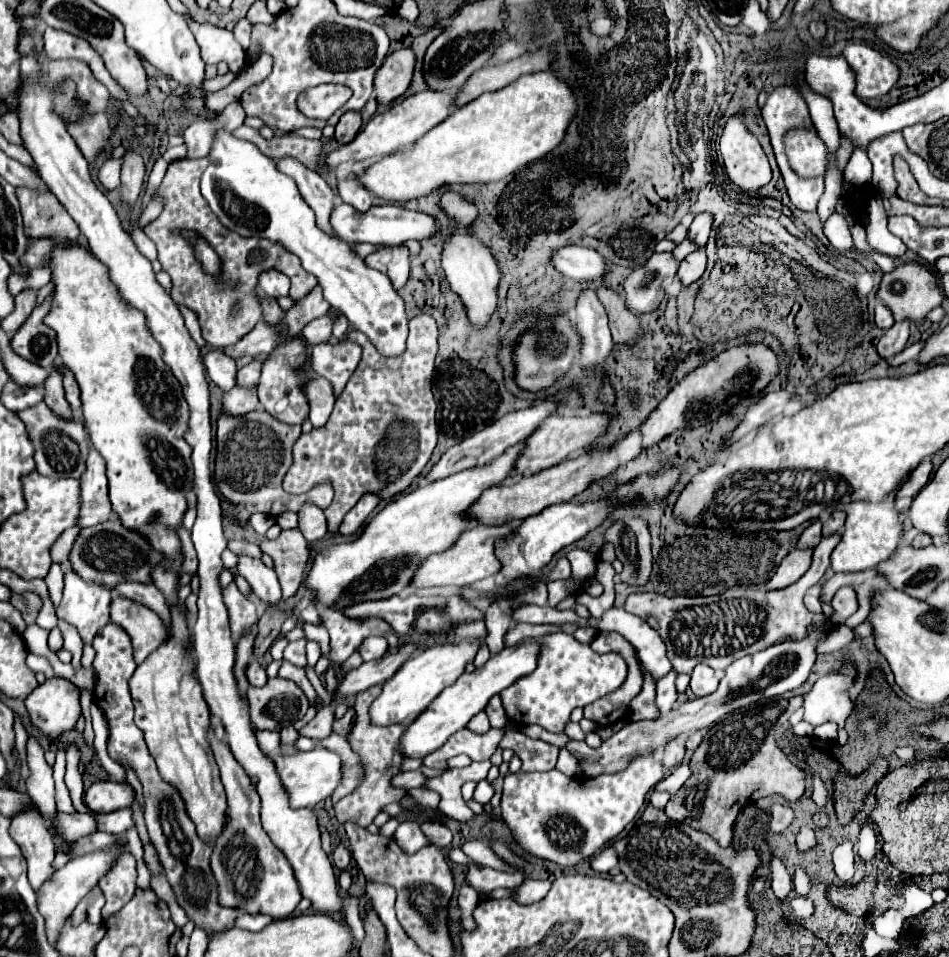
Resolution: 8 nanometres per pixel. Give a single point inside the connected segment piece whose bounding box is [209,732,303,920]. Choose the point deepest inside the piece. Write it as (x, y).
(252, 874)

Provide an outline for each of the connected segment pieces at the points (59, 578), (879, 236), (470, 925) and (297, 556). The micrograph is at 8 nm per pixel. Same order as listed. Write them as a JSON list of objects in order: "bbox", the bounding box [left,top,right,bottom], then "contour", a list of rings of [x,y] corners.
[{"bbox":[48,564,63,602],"contour":[[[53,564],[53,566],[50,567],[48,580],[51,582],[51,589],[48,589],[49,597],[57,598],[57,602],[59,602],[63,592],[63,570],[61,570],[59,564]]]},{"bbox":[867,196,907,256],"contour":[[[879,196],[871,198],[869,206],[869,224],[867,224],[867,242],[871,248],[889,254],[889,256],[903,256],[907,252],[907,246],[889,232],[887,228],[887,212],[883,208],[883,202]]]},{"bbox":[459,888,479,930],"contour":[[[461,888],[459,892],[459,908],[461,908],[461,920],[465,930],[475,930],[475,920],[473,920],[473,910],[479,904],[479,894],[471,888]]]},{"bbox":[261,530,309,600],"contour":[[[283,530],[277,540],[263,540],[261,550],[273,558],[279,584],[283,588],[283,600],[295,596],[305,576],[309,562],[309,542],[303,538],[301,530]]]}]

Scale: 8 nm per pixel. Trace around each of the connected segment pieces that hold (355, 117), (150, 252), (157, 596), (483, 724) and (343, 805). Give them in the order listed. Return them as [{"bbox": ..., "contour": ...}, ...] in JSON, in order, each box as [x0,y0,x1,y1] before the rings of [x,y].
[{"bbox":[335,112,361,144],"contour":[[[345,112],[337,126],[335,126],[335,138],[339,144],[349,144],[361,130],[361,114],[359,112]]]},{"bbox":[131,226,157,262],"contour":[[[135,226],[135,230],[131,232],[131,238],[133,238],[135,246],[139,248],[139,252],[141,252],[145,258],[149,258],[151,262],[155,262],[155,260],[157,260],[157,250],[155,250],[155,244],[151,242],[151,238],[147,238],[147,236],[143,234],[143,230],[141,230],[139,226]]]},{"bbox":[115,582,169,622],"contour":[[[119,582],[119,586],[115,586],[115,590],[125,596],[131,598],[139,604],[149,606],[153,612],[157,612],[163,622],[169,622],[169,610],[165,604],[165,596],[153,586],[153,584],[141,584],[141,582]]]},{"bbox":[467,710,489,732],"contour":[[[485,710],[477,712],[477,714],[469,720],[467,728],[469,728],[469,730],[475,730],[475,732],[487,732],[487,730],[489,730],[489,718],[487,718],[487,712],[485,712]]]},{"bbox":[335,684,409,828],"contour":[[[379,684],[377,686],[371,686],[365,692],[355,694],[353,708],[355,708],[357,718],[355,718],[355,724],[353,724],[353,728],[349,732],[349,742],[351,742],[353,750],[359,752],[361,758],[363,758],[365,780],[359,786],[359,790],[355,790],[351,796],[347,796],[347,798],[343,798],[343,800],[339,800],[335,804],[335,814],[337,814],[337,818],[341,822],[353,820],[353,822],[357,822],[363,828],[373,822],[373,818],[383,810],[383,806],[387,806],[391,802],[399,802],[407,794],[405,788],[393,786],[391,780],[397,774],[403,772],[401,770],[401,764],[405,760],[405,754],[401,752],[399,742],[401,742],[401,736],[407,732],[407,726],[409,724],[403,724],[403,726],[383,726],[383,728],[381,726],[371,726],[371,718],[367,716],[367,710],[369,710],[371,702],[377,698],[377,694],[379,694]]]}]

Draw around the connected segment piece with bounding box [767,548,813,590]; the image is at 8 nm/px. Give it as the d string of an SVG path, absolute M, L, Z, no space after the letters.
M795 548L793 552L787 554L787 558L783 558L781 566L777 568L773 580L767 582L767 588L773 590L773 588L785 588L793 582L797 582L803 572L809 570L811 566L811 554L813 554L813 548L807 548L807 550L801 550L801 548Z

